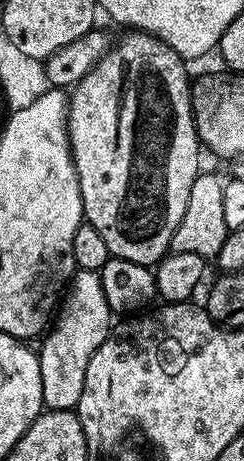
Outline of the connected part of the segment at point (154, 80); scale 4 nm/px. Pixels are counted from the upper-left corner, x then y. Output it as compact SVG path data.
M129 30L124 34L126 36L118 44L116 41L110 47L108 54L72 89L69 101L69 147L73 149L73 161L81 187L84 219L91 226L95 226L95 230L99 230L103 242L107 242L110 257L153 266L170 251L173 235L179 226L179 218L183 218L183 210L187 210L187 198L191 194L191 186L195 182L197 173L203 168L201 164L203 144L197 135L193 102L190 97L191 75L189 76L188 70L185 69L188 68L186 61L182 60L179 54L175 54L175 50L167 46L167 42L163 42L149 32Z

